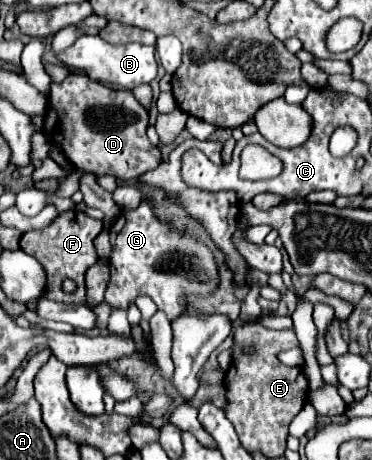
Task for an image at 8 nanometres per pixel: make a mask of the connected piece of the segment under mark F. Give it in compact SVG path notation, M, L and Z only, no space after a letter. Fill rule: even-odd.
M69 210L65 214L59 214L51 226L47 226L45 230L33 230L33 232L25 232L23 238L19 241L19 246L25 250L29 256L37 258L37 262L43 266L45 274L47 274L47 284L45 284L45 296L49 300L57 300L57 302L69 302L69 304L85 304L85 292L83 292L83 276L87 272L89 266L93 266L99 256L97 250L93 246L93 238L101 232L103 224L101 220L89 218L85 212L81 210ZM69 278L77 284L77 290L73 294L65 294L61 284L63 280Z

